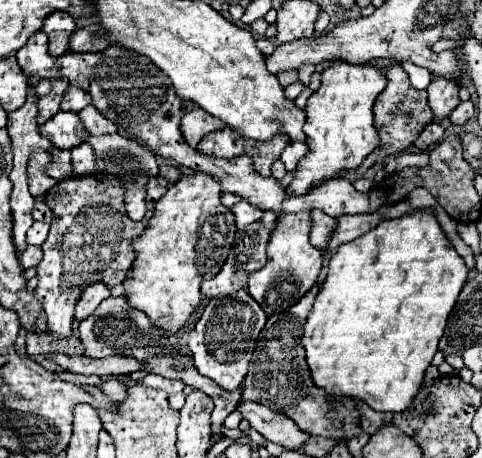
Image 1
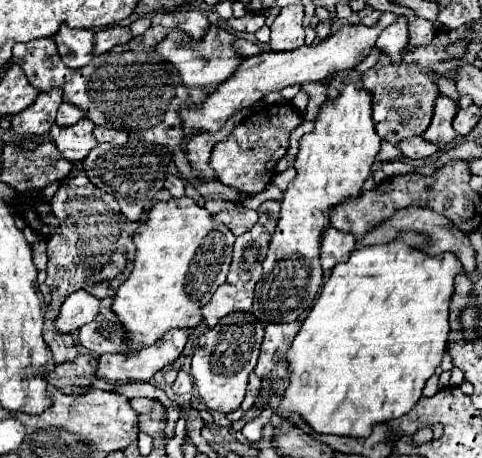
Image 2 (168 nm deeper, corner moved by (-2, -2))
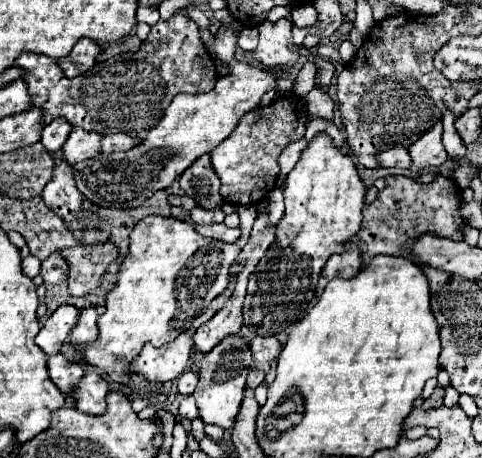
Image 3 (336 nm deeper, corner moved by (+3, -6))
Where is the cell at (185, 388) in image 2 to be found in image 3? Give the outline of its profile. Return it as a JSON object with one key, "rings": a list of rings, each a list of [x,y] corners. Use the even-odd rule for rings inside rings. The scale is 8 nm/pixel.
{"rings":[[[194,371],[182,373],[180,379],[178,379],[178,393],[180,395],[192,395],[196,385],[198,385],[198,375]]]}

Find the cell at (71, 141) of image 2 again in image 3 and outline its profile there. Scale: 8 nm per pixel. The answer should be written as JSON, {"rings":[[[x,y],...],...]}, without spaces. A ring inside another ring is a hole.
{"rings":[[[74,127],[68,141],[64,143],[64,159],[74,165],[78,161],[86,161],[86,159],[92,159],[96,155],[102,153],[102,147],[100,147],[100,141],[102,141],[102,135],[94,133],[94,131],[84,131],[80,127]]]}

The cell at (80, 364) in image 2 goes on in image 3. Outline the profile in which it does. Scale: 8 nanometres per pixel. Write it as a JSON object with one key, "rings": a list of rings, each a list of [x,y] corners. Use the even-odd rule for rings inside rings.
{"rings":[[[88,373],[82,377],[78,389],[74,391],[74,395],[78,397],[76,409],[86,415],[102,415],[106,411],[108,393],[108,383],[100,375]]]}

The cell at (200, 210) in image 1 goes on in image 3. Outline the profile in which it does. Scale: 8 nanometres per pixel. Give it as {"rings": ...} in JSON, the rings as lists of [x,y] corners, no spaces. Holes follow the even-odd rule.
{"rings":[[[254,205],[240,209],[242,235],[236,243],[222,243],[216,239],[202,237],[194,231],[192,223],[178,221],[172,217],[166,217],[166,219],[164,217],[144,217],[142,223],[138,223],[132,229],[130,251],[128,251],[124,263],[120,265],[114,287],[106,293],[106,313],[98,317],[98,339],[94,343],[90,343],[90,347],[86,347],[86,349],[76,349],[76,353],[72,355],[72,361],[86,363],[86,365],[98,367],[102,371],[108,371],[108,377],[112,381],[116,381],[120,385],[128,385],[130,389],[134,389],[140,395],[156,393],[162,383],[146,381],[142,375],[128,371],[128,365],[134,361],[134,357],[138,357],[138,353],[142,351],[142,347],[146,343],[152,343],[154,347],[162,347],[164,343],[170,343],[172,339],[176,339],[178,333],[190,329],[192,321],[198,315],[202,315],[202,311],[206,311],[210,301],[226,289],[228,277],[230,277],[228,269],[236,261],[238,251],[242,251],[242,247],[246,245],[246,239],[250,237],[250,229],[254,225],[256,215],[258,213],[256,213]]]}

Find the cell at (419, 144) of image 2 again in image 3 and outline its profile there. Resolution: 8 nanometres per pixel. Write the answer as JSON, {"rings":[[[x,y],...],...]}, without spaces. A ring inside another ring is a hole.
{"rings":[[[392,147],[392,149],[382,151],[380,157],[378,157],[378,161],[380,161],[380,167],[386,167],[386,169],[390,169],[390,167],[408,169],[412,165],[408,149],[404,149],[404,147]]]}

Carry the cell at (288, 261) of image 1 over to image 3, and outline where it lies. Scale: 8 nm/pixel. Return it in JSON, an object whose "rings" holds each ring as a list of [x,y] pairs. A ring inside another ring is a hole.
{"rings":[[[324,133],[316,135],[286,177],[286,213],[276,227],[274,243],[250,275],[242,307],[246,327],[256,335],[280,335],[306,317],[326,261],[342,253],[344,243],[360,229],[364,195],[366,187],[358,177],[352,157],[336,149]]]}

